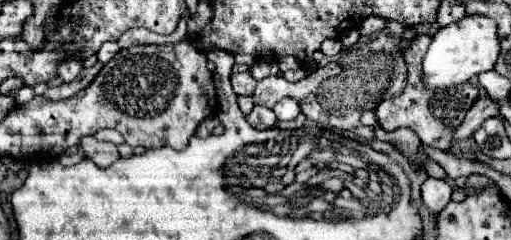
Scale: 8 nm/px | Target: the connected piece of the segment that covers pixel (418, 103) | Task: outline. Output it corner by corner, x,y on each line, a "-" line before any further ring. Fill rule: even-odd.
416,35
412,39
412,43
402,49
402,55
404,55
406,67
408,67
408,85
402,95
398,95
394,99
380,101
376,107
376,117
378,117
378,125
384,131
396,131
400,127
410,127
420,137
420,141
424,145
440,149
440,151
448,151
452,137
454,137
454,129
464,121
466,111
478,99
480,85
468,81
468,83
454,85
448,89
428,87
422,81
422,59
426,55
430,41
432,41
432,35

